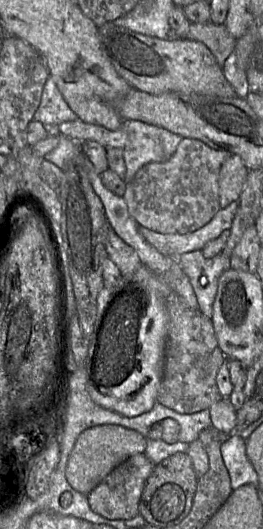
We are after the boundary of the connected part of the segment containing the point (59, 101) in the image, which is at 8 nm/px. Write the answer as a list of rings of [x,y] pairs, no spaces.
[[[50,76],[43,88],[41,102],[33,120],[40,121],[50,130],[59,124],[77,120],[78,115],[70,108],[53,78]]]

